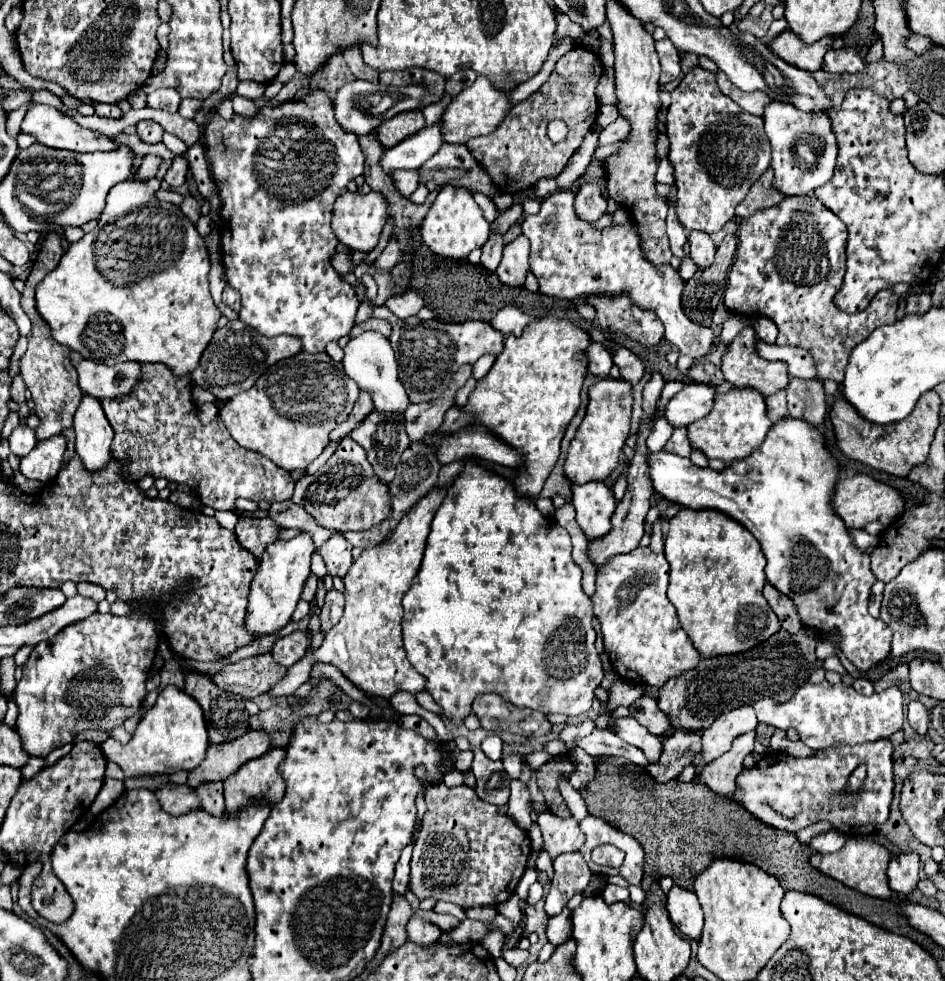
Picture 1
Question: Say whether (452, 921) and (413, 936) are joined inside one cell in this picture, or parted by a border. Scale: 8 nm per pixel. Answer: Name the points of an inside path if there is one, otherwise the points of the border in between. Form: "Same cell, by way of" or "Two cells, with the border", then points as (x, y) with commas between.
Two cells, with the border (416, 914), (420, 915), (423, 919), (432, 922), (432, 924), (435, 924), (438, 928), (440, 928), (440, 930), (443, 933)

